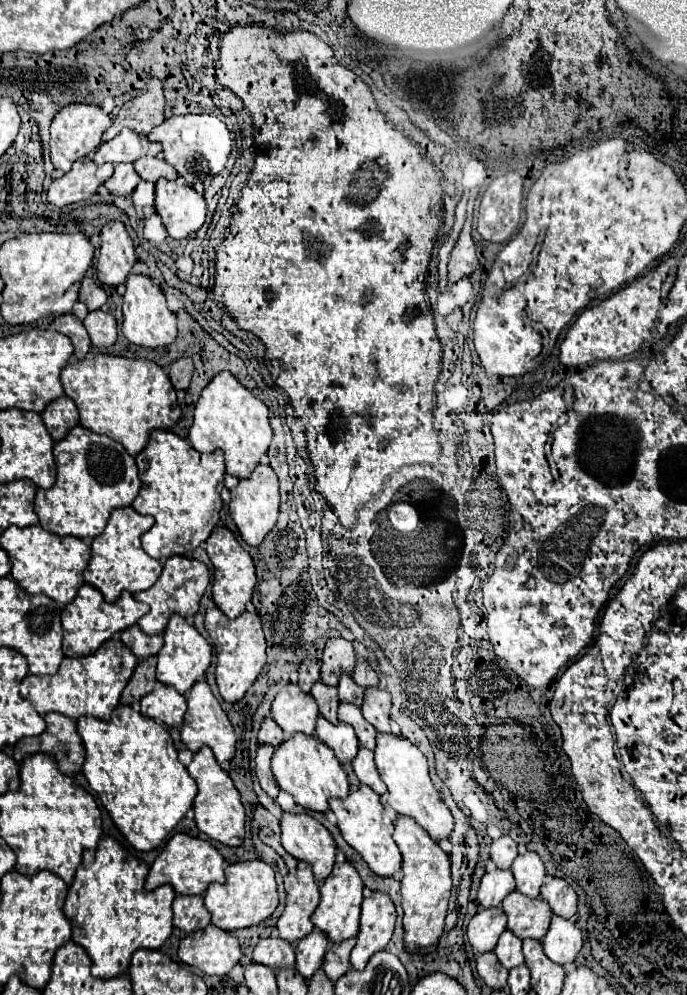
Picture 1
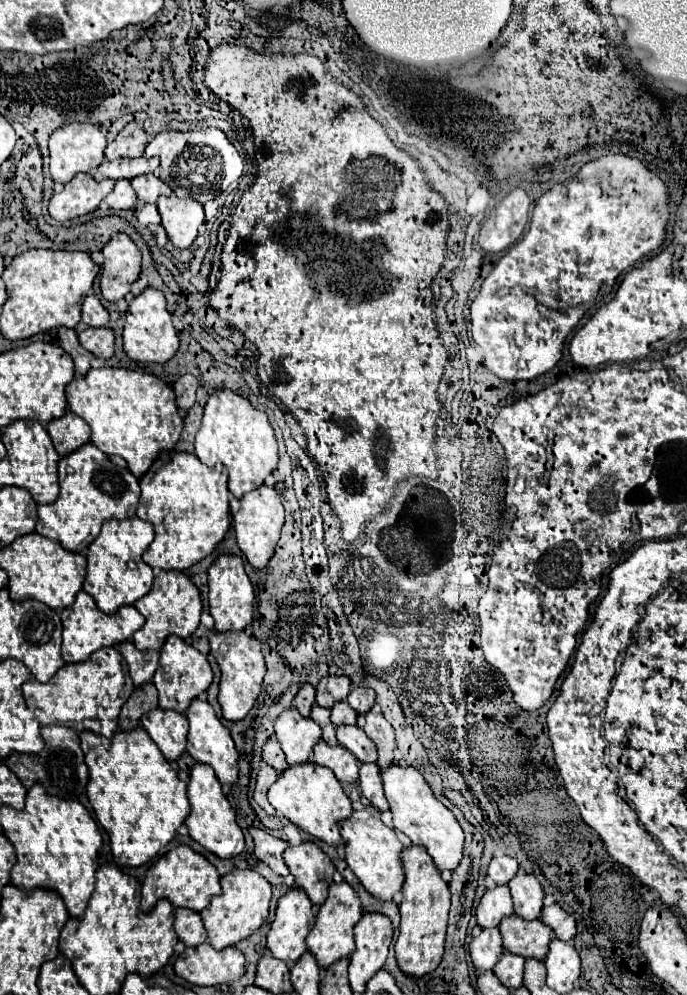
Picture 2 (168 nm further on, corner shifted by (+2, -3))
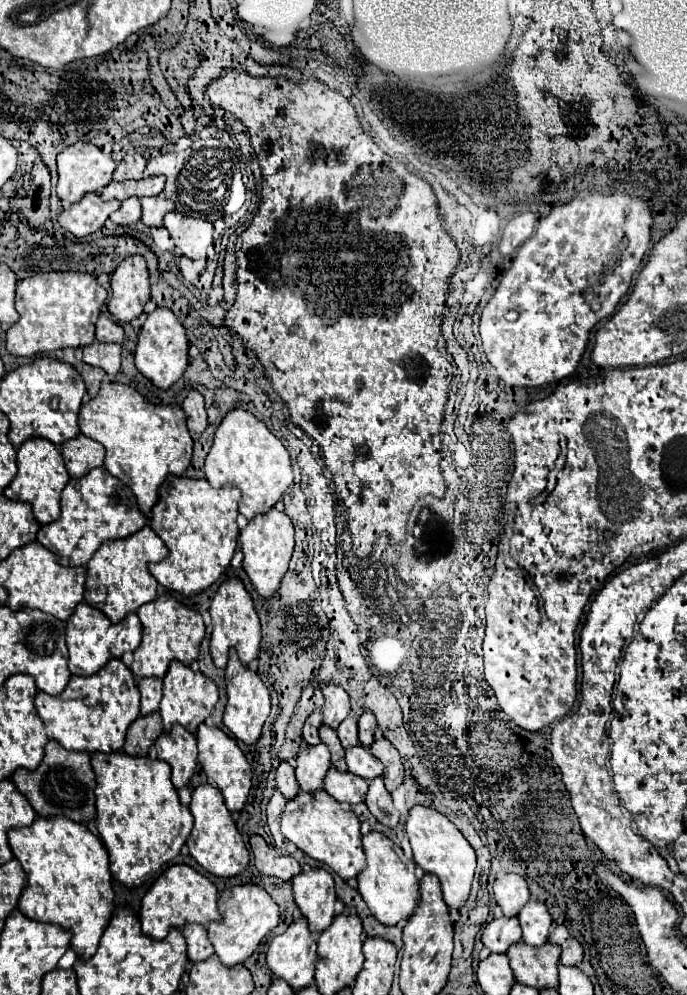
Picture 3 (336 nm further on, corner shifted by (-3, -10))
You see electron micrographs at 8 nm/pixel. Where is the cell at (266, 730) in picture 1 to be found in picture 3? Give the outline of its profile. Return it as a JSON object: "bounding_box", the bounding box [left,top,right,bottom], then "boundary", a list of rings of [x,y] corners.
{"bounding_box":[276,762,300,800],"boundary":[[[282,762],[278,766],[278,772],[276,772],[276,788],[284,794],[286,800],[292,800],[292,796],[296,796],[300,792],[298,782],[296,782],[296,776],[294,776],[294,768],[288,762]]]}

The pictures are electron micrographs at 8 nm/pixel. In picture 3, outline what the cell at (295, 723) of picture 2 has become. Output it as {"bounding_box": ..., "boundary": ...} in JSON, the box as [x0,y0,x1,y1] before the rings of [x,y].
{"bounding_box":[296,744,330,792],"boundary":[[[324,744],[318,746],[306,746],[306,752],[300,752],[296,756],[296,780],[300,784],[302,792],[316,792],[322,790],[322,780],[326,776],[326,772],[330,770],[330,750],[326,750]]]}

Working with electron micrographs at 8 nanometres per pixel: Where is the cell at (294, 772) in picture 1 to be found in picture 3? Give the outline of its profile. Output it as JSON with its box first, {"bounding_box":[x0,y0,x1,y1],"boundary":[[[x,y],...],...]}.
{"bounding_box":[282,790,366,882],"boundary":[[[318,790],[314,794],[300,792],[294,800],[286,804],[286,810],[282,816],[282,834],[286,840],[294,842],[298,850],[302,850],[306,856],[334,870],[344,882],[356,878],[366,868],[360,820],[350,808],[336,802],[324,790]]]}

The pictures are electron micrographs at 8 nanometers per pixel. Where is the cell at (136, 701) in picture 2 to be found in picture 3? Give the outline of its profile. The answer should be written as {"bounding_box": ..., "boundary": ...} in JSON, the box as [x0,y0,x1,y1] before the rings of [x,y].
{"bounding_box":[124,712,162,756],"boundary":[[[154,712],[150,716],[140,716],[126,734],[126,744],[124,744],[124,754],[128,756],[148,756],[154,740],[162,736],[162,720],[160,714]]]}

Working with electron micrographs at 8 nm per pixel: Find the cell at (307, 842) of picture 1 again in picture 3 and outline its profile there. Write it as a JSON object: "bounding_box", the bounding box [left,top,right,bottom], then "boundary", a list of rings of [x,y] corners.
{"bounding_box":[292,870,334,934],"boundary":[[[326,870],[300,872],[292,878],[292,894],[298,910],[308,920],[312,934],[322,932],[334,918],[334,880]]]}

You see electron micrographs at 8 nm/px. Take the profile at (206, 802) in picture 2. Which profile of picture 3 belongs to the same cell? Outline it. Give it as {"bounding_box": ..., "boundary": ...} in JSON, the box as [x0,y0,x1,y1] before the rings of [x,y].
{"bounding_box":[186,784,248,878],"boundary":[[[202,784],[192,792],[190,812],[194,816],[194,828],[186,842],[190,856],[210,874],[218,878],[232,878],[238,876],[248,866],[248,850],[242,842],[240,832],[236,830],[236,824],[232,822],[232,816],[224,804],[224,798],[216,786]]]}

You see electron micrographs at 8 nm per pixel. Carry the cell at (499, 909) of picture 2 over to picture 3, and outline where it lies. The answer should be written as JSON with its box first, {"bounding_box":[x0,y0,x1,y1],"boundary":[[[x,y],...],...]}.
{"bounding_box":[482,918,522,954],"boundary":[[[494,918],[482,932],[482,942],[492,954],[506,954],[510,944],[522,940],[522,930],[516,918]]]}

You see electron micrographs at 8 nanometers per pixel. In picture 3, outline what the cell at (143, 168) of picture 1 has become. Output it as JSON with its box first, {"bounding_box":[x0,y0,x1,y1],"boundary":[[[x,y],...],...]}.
{"bounding_box":[140,194,176,228],"boundary":[[[164,194],[152,196],[152,198],[140,198],[142,204],[142,224],[150,228],[160,228],[164,226],[162,220],[168,212],[174,212],[176,206],[172,200],[168,200]]]}

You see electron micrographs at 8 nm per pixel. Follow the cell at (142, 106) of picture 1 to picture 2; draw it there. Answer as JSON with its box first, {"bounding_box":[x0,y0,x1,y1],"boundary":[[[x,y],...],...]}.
{"bounding_box":[105,121,147,159],"boundary":[[[137,121],[127,123],[119,135],[107,143],[105,147],[105,159],[119,159],[119,157],[139,157],[143,155],[147,145],[147,133]]]}

